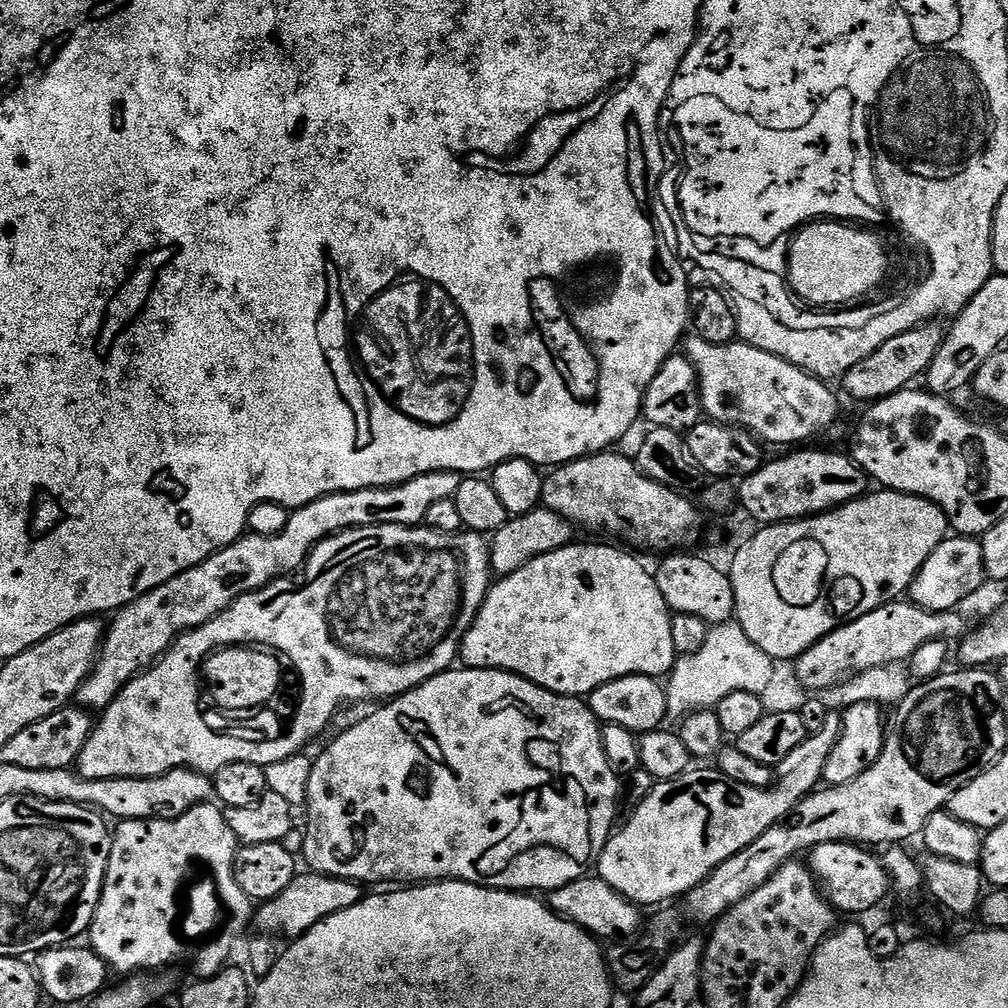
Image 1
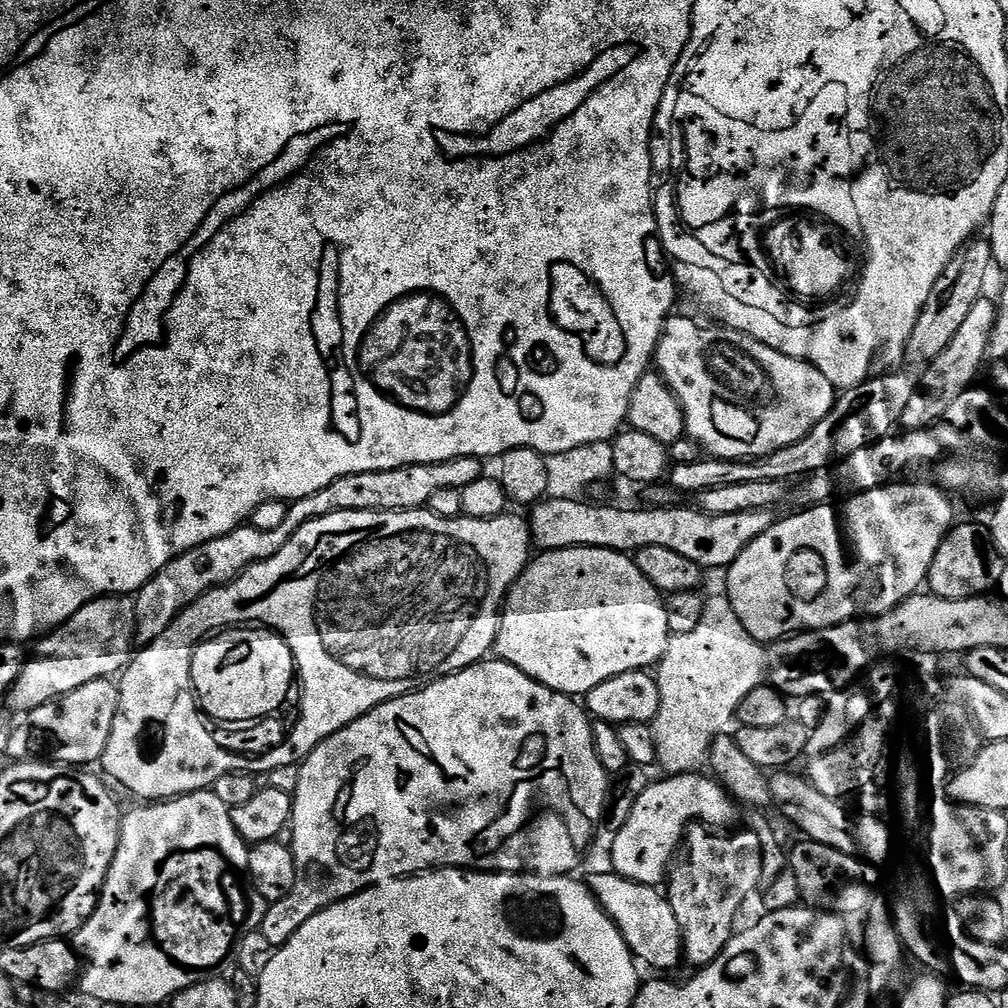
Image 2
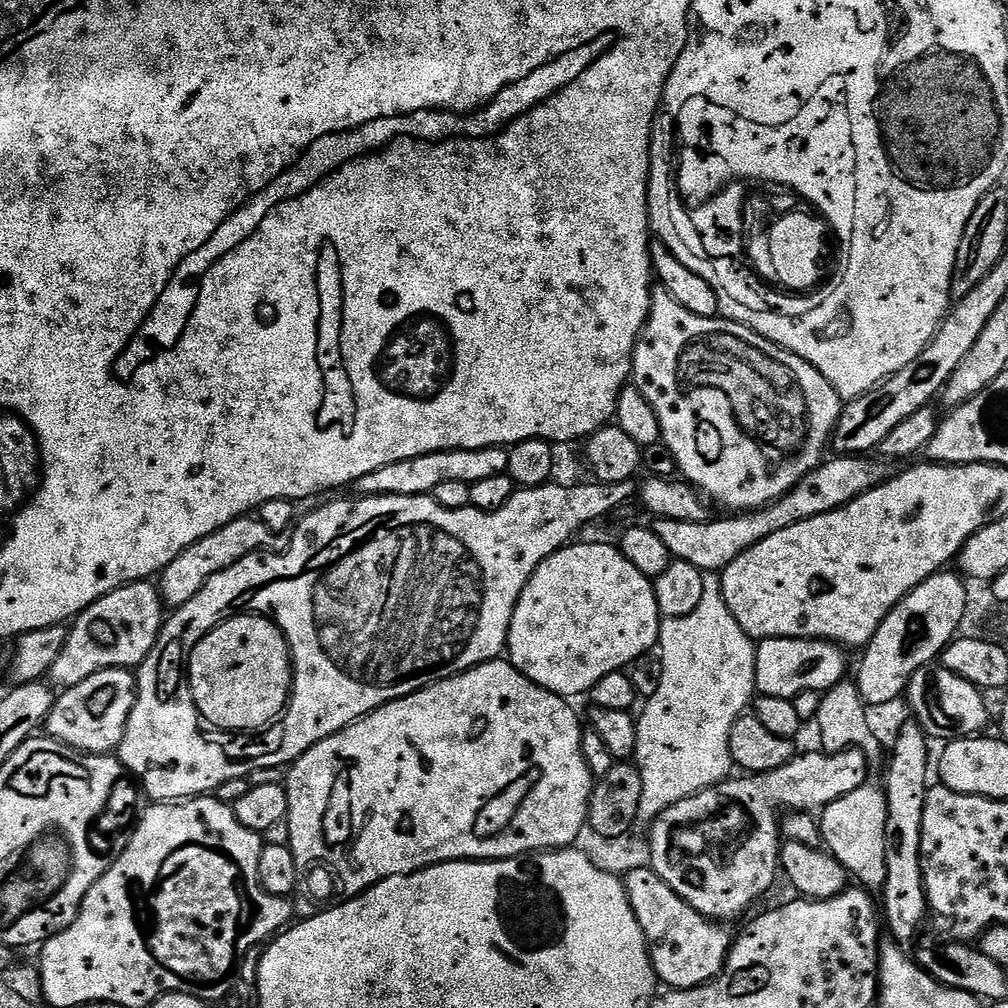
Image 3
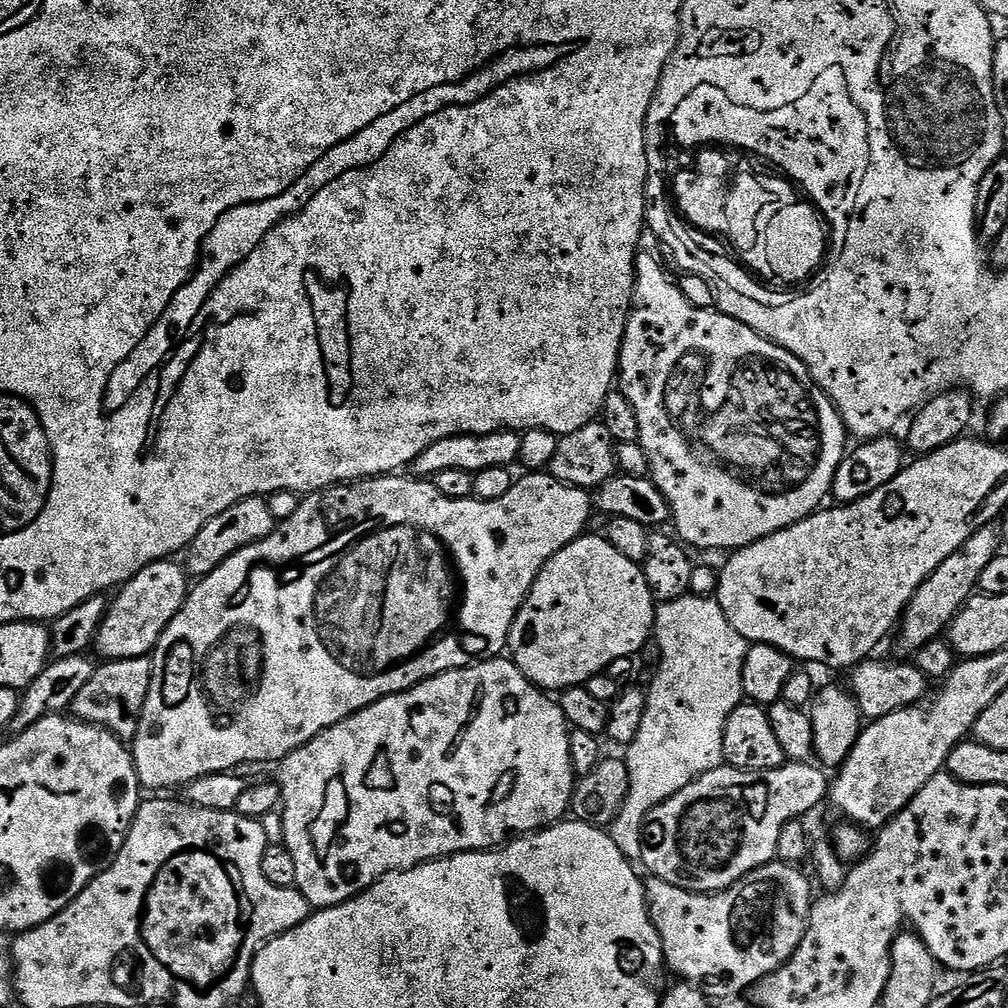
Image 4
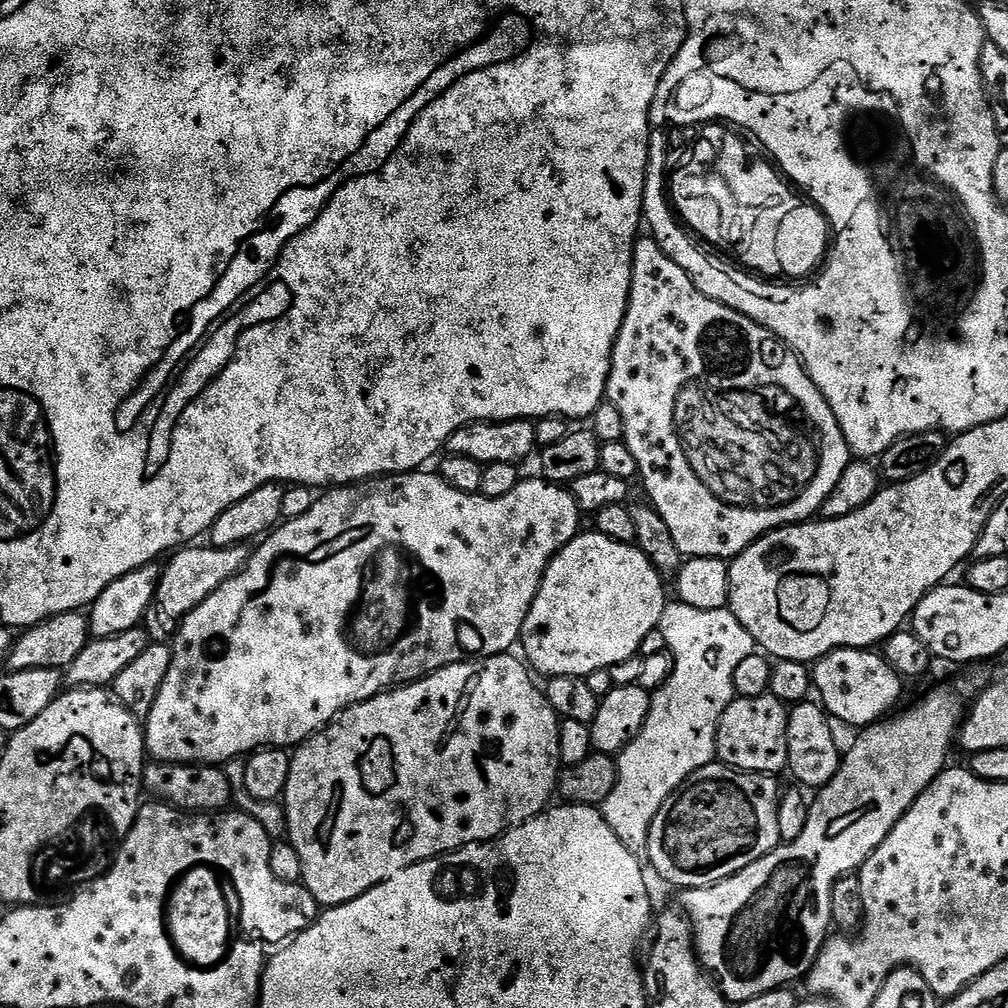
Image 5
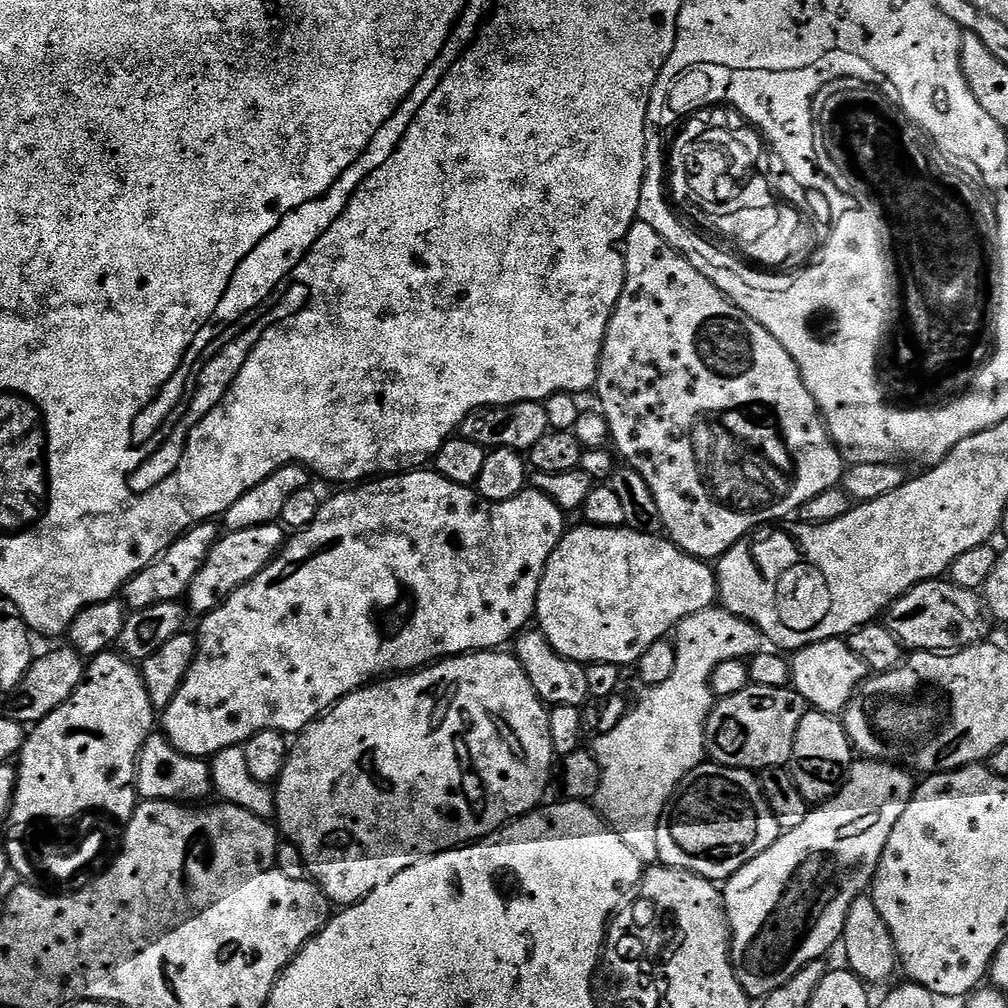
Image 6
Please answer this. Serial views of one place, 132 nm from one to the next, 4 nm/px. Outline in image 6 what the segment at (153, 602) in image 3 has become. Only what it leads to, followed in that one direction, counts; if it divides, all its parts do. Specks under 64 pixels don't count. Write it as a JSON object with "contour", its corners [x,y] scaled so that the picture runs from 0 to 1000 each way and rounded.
{"contour":[[[277,519],[261,520],[235,528],[223,527],[208,546],[200,565],[192,569],[192,577],[188,577],[185,592],[186,606],[195,607],[195,612],[201,613],[218,599],[224,598],[232,585],[236,585],[256,569],[260,569],[260,565],[264,565],[266,559],[278,549],[283,539],[284,528]]]}

